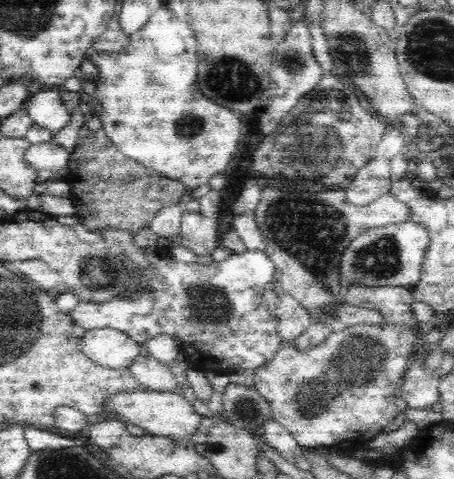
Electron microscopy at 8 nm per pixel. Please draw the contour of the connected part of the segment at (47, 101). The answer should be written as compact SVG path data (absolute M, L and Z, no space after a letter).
M57 88L31 95L25 109L36 125L49 130L53 135L58 136L60 130L64 130L66 113Z

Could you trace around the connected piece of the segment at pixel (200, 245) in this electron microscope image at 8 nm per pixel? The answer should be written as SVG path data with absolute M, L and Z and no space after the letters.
M184 212L180 233L177 237L179 244L192 250L199 256L212 255L221 246L218 235L217 219L206 218L199 213Z

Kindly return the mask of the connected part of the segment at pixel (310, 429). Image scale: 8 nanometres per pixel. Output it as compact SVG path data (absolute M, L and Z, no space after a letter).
M359 325L332 330L326 340L306 352L300 352L293 342L282 342L280 352L272 362L254 371L253 386L268 400L274 419L301 447L348 446L376 436L388 428L402 411L395 395L397 385L405 376L415 351L414 339L420 330L402 325Z

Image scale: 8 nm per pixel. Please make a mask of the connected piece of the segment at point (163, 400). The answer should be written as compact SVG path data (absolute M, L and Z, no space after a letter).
M134 391L131 394L118 394L115 398L106 402L104 411L114 410L124 416L124 420L143 428L149 435L160 436L174 442L192 442L192 438L198 434L202 419L200 415L180 393L168 393L167 391Z

